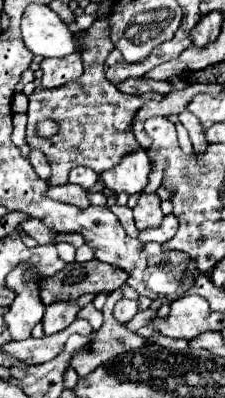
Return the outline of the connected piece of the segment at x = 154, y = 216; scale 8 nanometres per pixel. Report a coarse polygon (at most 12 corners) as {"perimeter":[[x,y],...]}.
{"perimeter":[[141,194],[133,208],[139,230],[163,220],[157,194]]}

